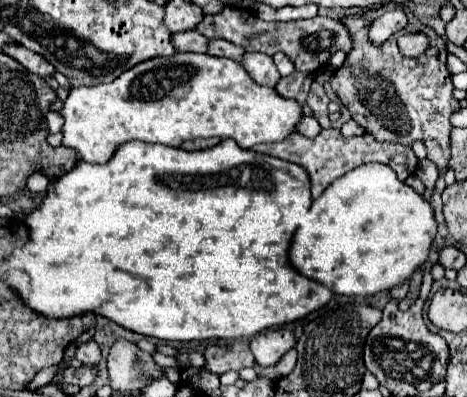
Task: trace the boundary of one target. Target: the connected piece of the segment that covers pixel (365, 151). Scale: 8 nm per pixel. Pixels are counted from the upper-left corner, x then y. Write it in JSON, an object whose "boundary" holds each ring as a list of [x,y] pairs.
{"boundary":[[[330,128],[330,130],[322,130],[316,138],[306,138],[298,132],[290,134],[290,138],[284,138],[282,142],[272,142],[272,144],[258,144],[252,148],[254,152],[262,152],[280,160],[288,160],[294,162],[298,166],[302,166],[310,178],[310,188],[312,188],[312,198],[316,200],[330,182],[334,182],[336,178],[344,176],[346,172],[368,164],[368,162],[380,162],[390,166],[396,174],[398,180],[406,180],[410,174],[416,172],[418,160],[412,152],[410,146],[402,146],[402,144],[392,144],[392,142],[376,142],[374,136],[370,134],[362,134],[362,136],[352,136],[352,138],[344,138],[340,134],[340,130]]]}

